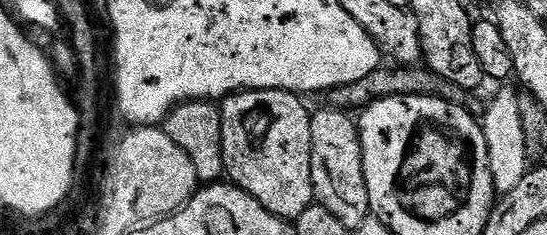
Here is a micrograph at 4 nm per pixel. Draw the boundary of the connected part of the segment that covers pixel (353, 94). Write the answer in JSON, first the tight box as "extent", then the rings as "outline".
{"extent":[327,64,487,120],"outline":[[[382,64],[376,70],[371,71],[363,80],[352,82],[350,86],[338,86],[336,90],[328,91],[327,94],[327,98],[333,101],[330,103],[336,109],[349,112],[360,112],[375,100],[391,96],[431,96],[439,100],[447,100],[451,104],[462,106],[468,114],[472,114],[478,120],[484,119],[487,105],[486,99],[480,98],[482,96],[480,93],[459,88],[459,84],[451,84],[451,80],[443,80],[443,76],[439,76],[421,64],[416,66]]]}

